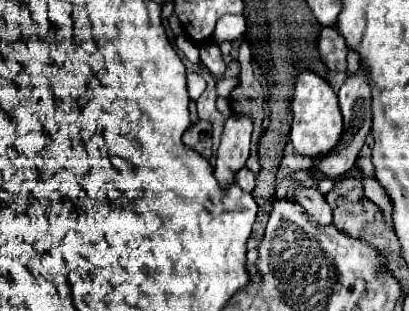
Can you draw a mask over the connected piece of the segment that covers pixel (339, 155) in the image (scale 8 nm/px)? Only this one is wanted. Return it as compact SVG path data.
M360 70L356 76L350 76L342 88L338 90L338 104L340 104L340 112L344 116L344 132L340 138L340 144L336 146L336 152L328 152L328 156L318 156L310 168L310 178L314 180L322 180L322 178L338 178L342 174L346 174L348 170L352 170L356 166L356 158L360 148L364 146L364 138L370 130L370 120L372 120L372 112L370 112L370 84L366 74Z

